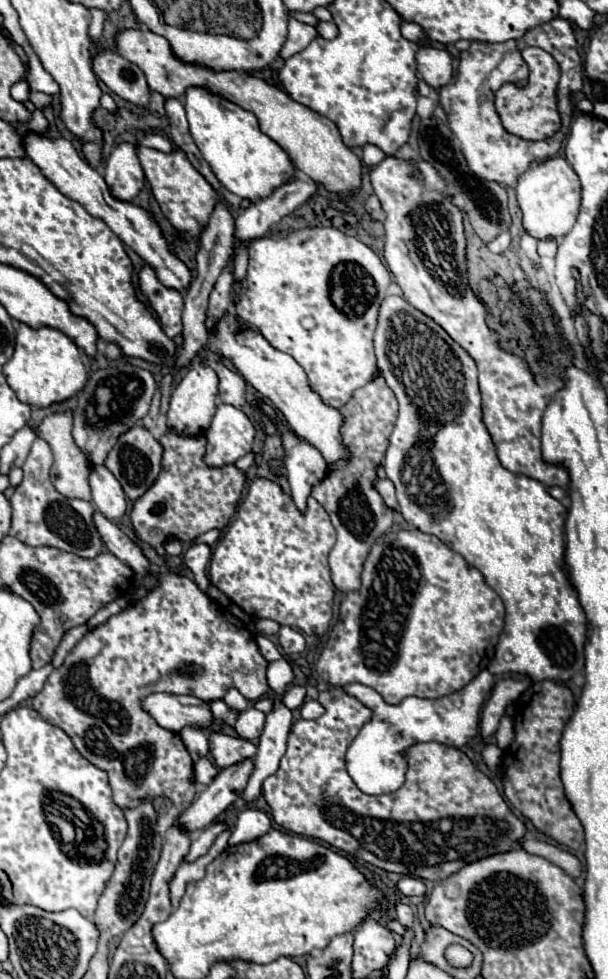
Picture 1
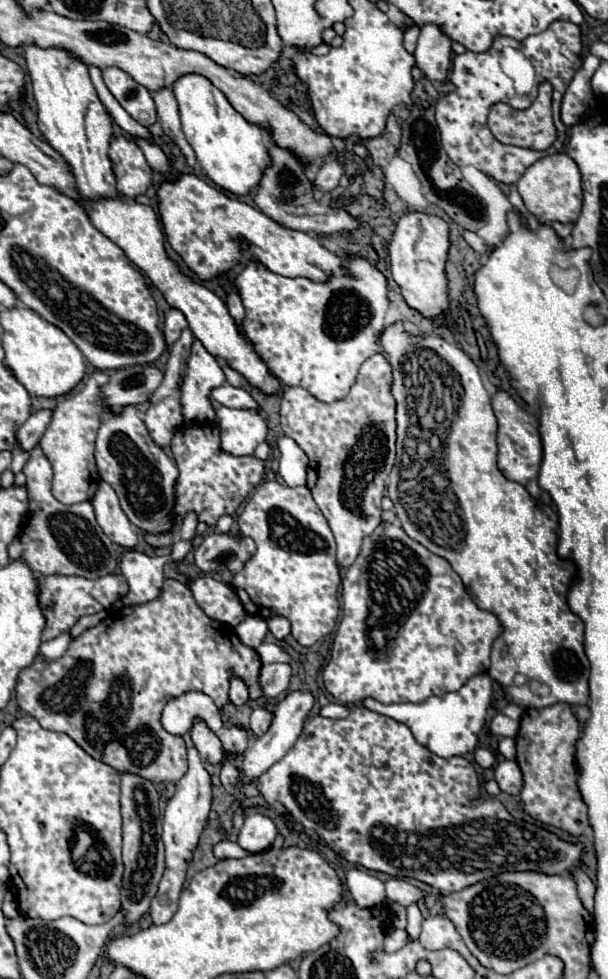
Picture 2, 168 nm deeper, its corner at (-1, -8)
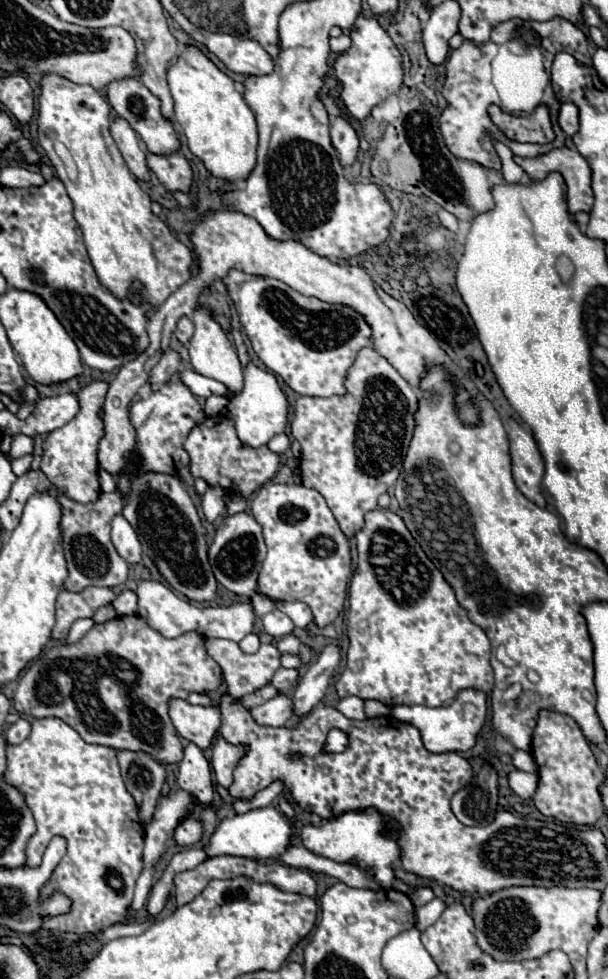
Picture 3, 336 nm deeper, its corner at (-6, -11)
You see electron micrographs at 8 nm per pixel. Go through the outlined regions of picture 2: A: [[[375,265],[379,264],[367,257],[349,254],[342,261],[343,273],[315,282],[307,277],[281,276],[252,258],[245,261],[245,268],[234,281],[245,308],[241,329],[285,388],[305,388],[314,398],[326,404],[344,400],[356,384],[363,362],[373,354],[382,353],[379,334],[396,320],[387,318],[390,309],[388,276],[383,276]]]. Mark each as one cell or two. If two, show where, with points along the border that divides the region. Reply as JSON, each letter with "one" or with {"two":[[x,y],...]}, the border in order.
{"A":"one"}

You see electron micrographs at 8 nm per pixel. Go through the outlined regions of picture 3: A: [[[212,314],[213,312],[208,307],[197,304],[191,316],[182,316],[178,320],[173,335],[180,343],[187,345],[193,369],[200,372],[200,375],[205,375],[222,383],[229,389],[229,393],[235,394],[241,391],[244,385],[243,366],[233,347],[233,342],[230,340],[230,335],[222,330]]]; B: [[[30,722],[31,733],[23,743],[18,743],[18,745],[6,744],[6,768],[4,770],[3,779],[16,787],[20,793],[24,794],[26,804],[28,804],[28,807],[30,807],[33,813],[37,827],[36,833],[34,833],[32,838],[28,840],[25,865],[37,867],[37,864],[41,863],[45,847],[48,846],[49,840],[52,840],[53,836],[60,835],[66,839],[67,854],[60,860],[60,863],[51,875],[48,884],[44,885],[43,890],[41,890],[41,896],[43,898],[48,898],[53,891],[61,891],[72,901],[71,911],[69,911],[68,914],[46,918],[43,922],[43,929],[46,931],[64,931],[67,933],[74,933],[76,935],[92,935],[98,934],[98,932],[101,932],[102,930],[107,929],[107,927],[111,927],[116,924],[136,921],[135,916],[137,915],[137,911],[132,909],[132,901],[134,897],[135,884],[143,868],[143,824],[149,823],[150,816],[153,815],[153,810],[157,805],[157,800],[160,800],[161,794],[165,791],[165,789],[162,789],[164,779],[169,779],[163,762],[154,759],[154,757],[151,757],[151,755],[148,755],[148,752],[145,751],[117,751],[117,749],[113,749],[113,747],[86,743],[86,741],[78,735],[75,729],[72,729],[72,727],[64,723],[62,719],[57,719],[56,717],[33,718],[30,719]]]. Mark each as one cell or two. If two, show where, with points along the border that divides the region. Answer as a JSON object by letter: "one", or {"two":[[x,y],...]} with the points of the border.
{"A":{"two":[[191,316],[194,330],[187,344]]},"B":{"two":[[117,751],[116,761],[121,779],[139,809],[142,824]]}}

